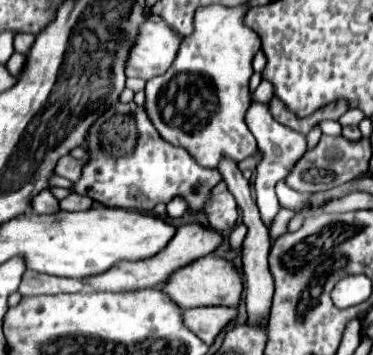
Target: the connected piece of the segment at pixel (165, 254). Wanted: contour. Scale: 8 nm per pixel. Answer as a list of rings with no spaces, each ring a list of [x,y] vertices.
[[[198,221],[184,223],[178,227],[174,239],[170,241],[170,247],[166,247],[166,251],[160,251],[158,255],[154,255],[154,259],[144,259],[142,263],[118,263],[118,267],[114,267],[114,271],[106,271],[106,275],[90,277],[90,285],[96,291],[132,291],[132,289],[152,287],[160,281],[166,281],[178,269],[182,269],[206,255],[212,255],[222,245],[222,241],[224,241],[224,237],[218,231],[208,229]]]

